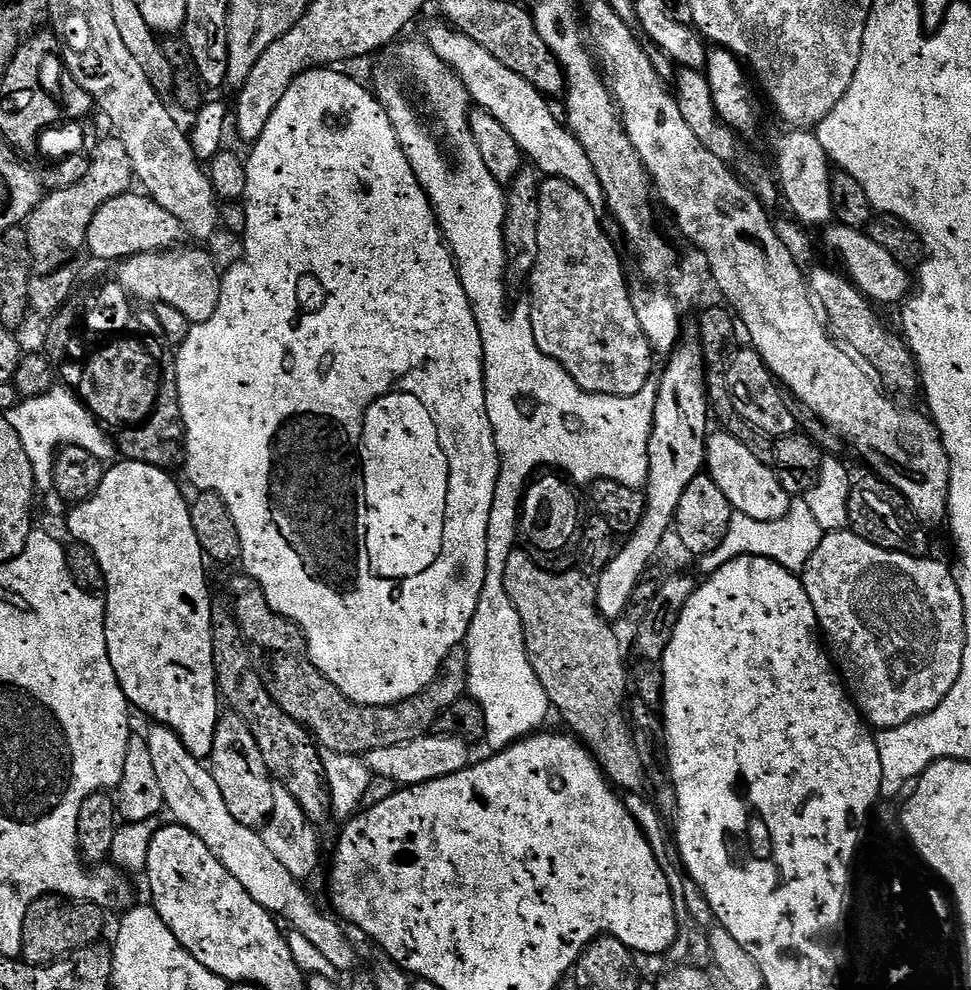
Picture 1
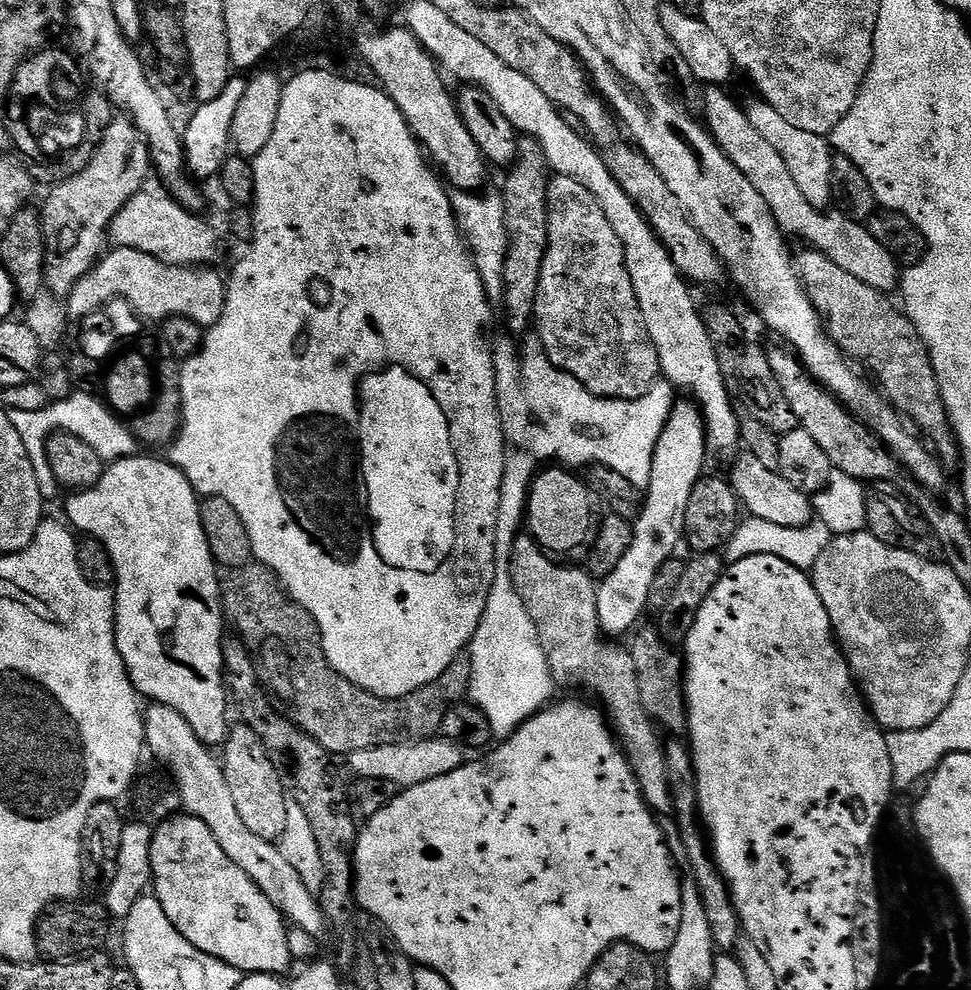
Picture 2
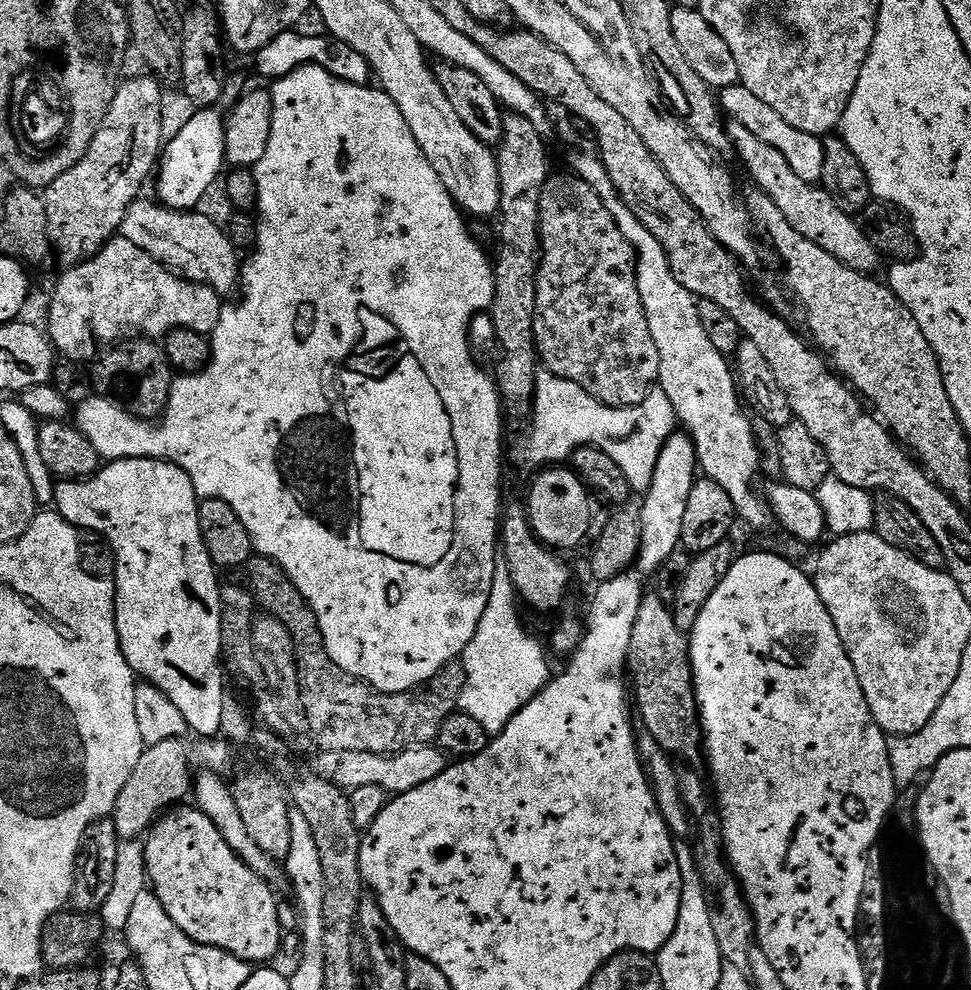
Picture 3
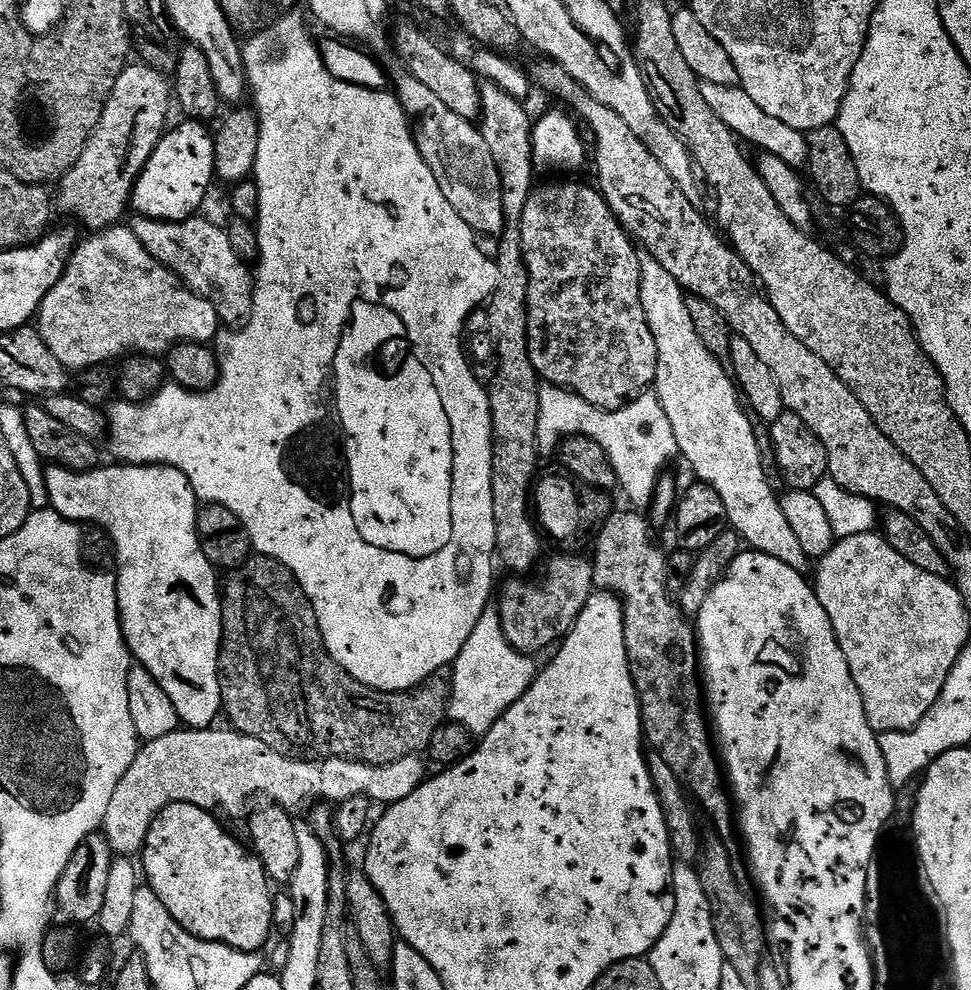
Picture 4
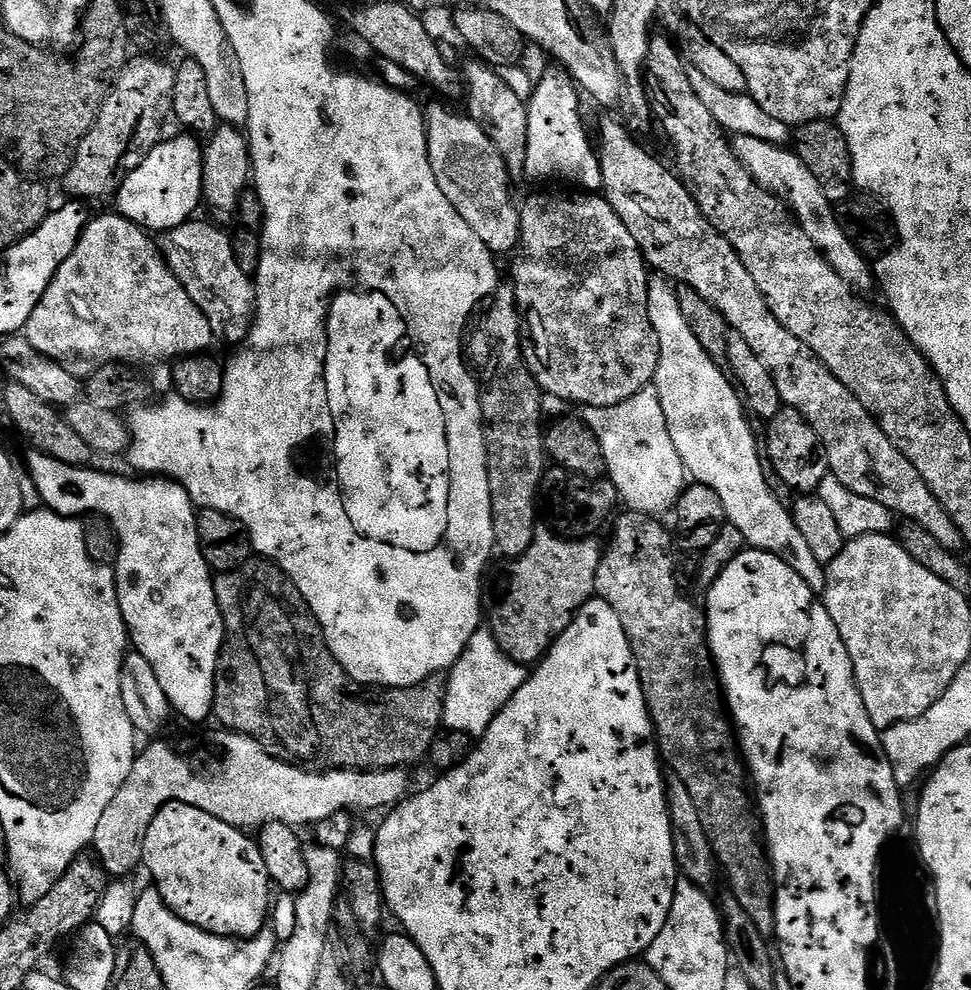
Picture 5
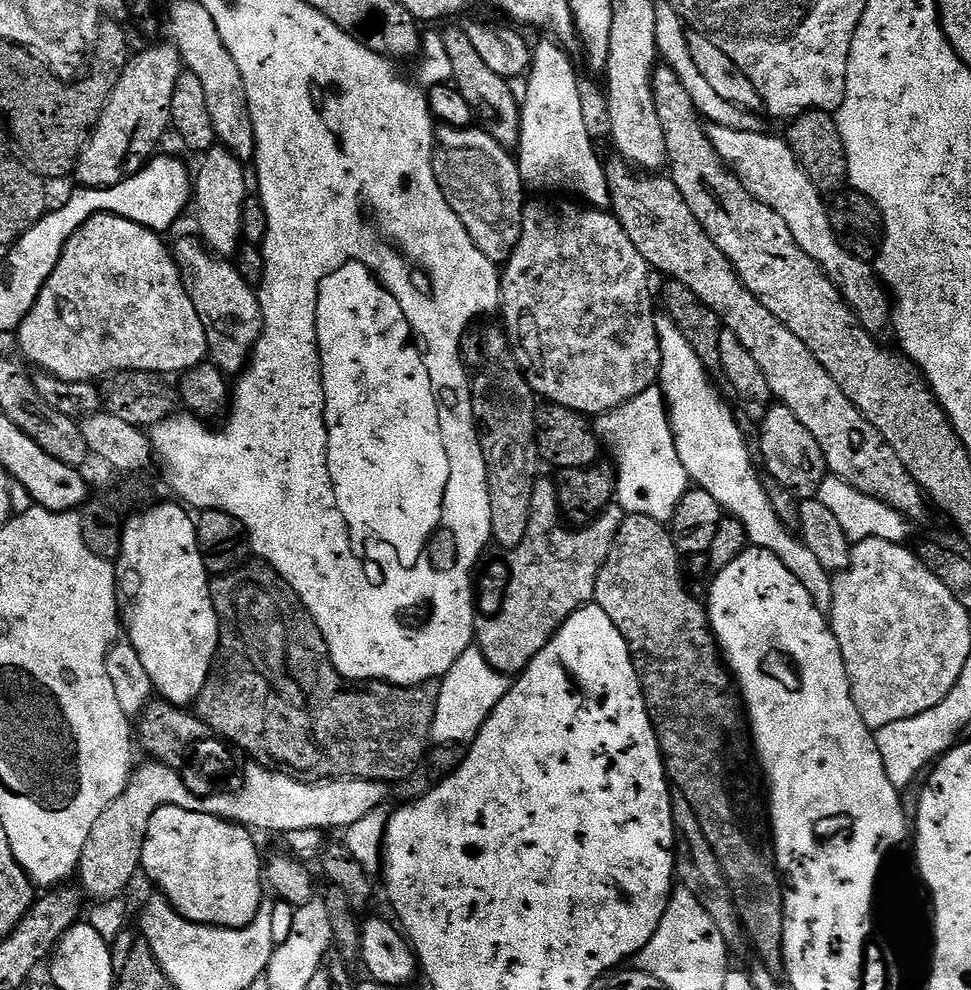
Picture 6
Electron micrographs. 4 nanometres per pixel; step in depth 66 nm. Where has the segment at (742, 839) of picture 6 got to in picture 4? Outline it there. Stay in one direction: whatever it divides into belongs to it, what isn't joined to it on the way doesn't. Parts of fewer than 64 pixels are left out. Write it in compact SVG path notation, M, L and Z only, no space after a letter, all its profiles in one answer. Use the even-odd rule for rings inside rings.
M619 510L608 513L608 517L595 533L596 549L590 552L592 582L599 591L619 596L623 603L626 654L636 696L640 699L640 717L644 720L647 747L657 752L662 762L666 762L666 766L670 766L670 770L678 774L699 811L704 811L712 819L711 827L720 836L728 838L734 832L734 801L726 783L722 761L714 747L714 732L706 711L706 692L698 671L698 637L693 621L680 611L673 597L672 600L668 597L668 560L664 557L663 550L656 545L656 536L652 533L653 525L649 517L644 516Z

